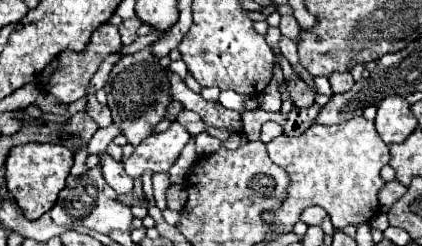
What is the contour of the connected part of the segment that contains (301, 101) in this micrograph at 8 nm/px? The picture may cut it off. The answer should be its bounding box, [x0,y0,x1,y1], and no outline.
[284,75,316,107]

